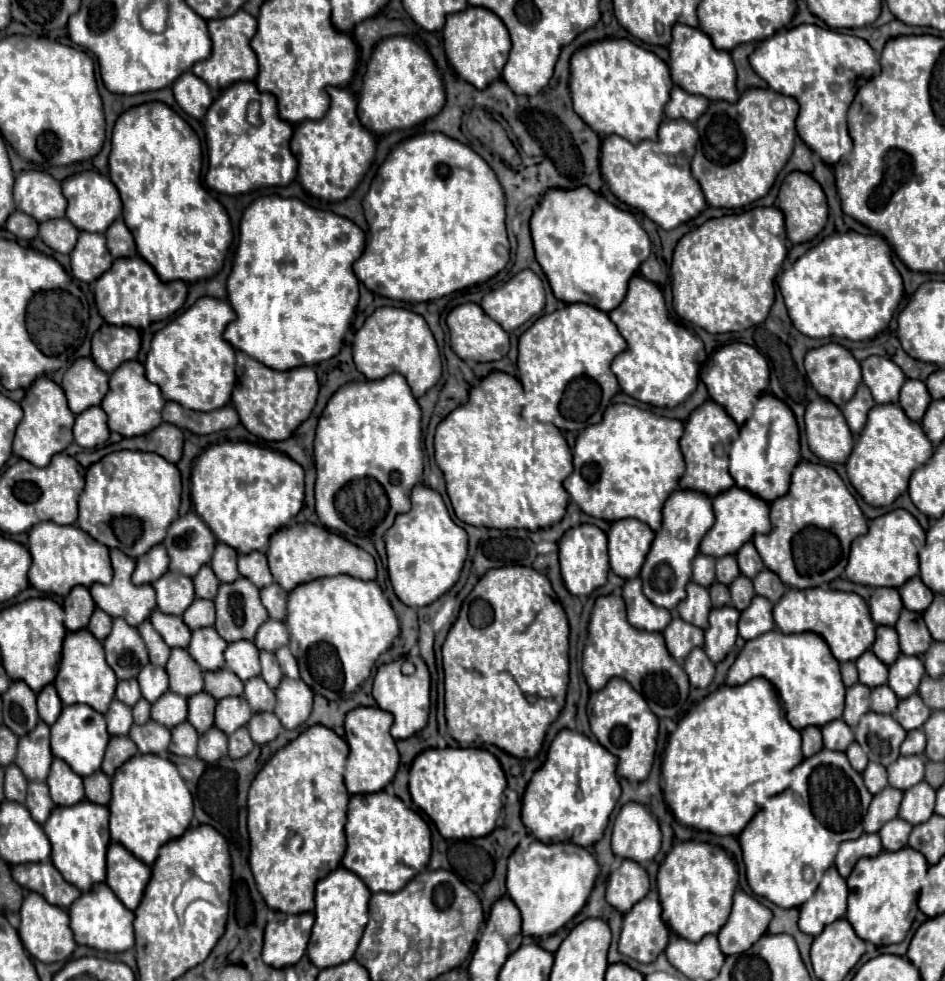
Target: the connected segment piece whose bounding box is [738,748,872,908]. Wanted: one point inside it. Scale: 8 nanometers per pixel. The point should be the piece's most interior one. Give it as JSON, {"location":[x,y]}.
{"location":[787,847]}

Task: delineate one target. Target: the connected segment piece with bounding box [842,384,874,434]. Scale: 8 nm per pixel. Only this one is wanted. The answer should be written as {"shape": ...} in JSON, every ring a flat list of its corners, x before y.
{"shape":[[860,384,856,394,854,394,854,398,850,402,846,402,846,406,842,410,852,434,862,432,862,428,866,424,866,418,868,418,868,412,870,412,872,406,874,406,874,400,870,396,870,390,864,384]]}

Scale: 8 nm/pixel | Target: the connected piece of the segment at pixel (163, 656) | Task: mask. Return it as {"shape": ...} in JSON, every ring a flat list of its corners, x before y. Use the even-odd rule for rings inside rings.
{"shape":[[146,620,138,626,138,632,148,648,148,656,150,656,150,662,154,666,166,666,168,662,168,656,170,656,170,648,166,646,166,642,162,640,162,636,158,636,158,632,152,628,152,624]]}

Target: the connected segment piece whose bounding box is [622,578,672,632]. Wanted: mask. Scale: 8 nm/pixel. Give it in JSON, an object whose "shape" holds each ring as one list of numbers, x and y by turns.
{"shape":[[638,578,628,580,622,588,622,598,626,602,626,612,628,612,628,622,646,632,662,632,666,624,672,620,670,612,658,612,646,596,642,596,642,584,638,584]]}

